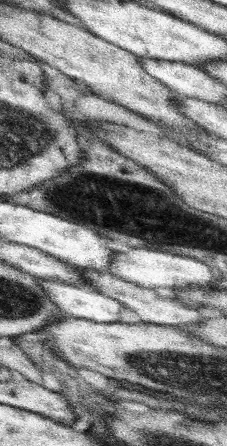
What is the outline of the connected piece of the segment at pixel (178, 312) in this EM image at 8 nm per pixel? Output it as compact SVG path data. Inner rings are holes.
M82 268L84 275L88 277L89 288L94 289L118 302L122 303L126 308L130 308L140 316L142 323L161 324L168 326L179 326L180 324L200 324L204 317L200 314L200 310L176 299L162 298L154 291L147 289L134 283L122 280L114 276L112 273L104 270L94 270L94 268Z

